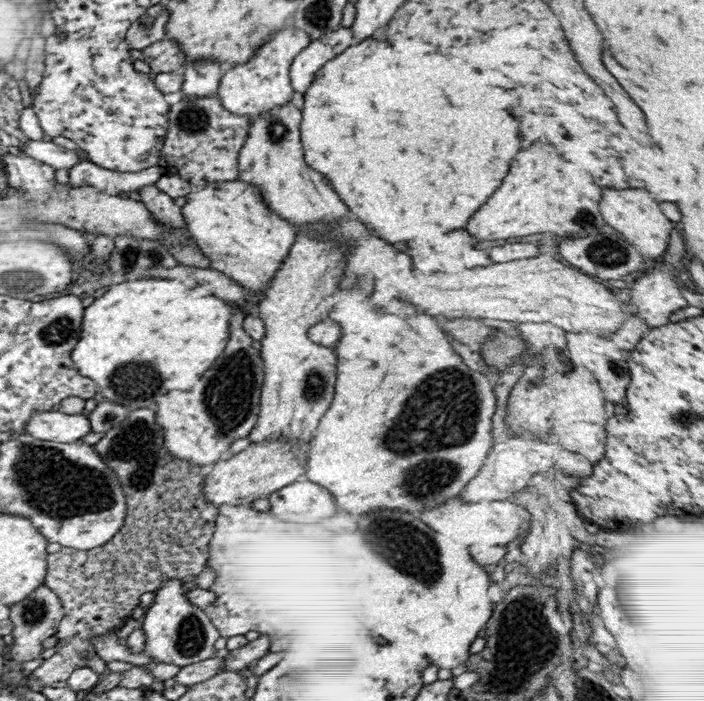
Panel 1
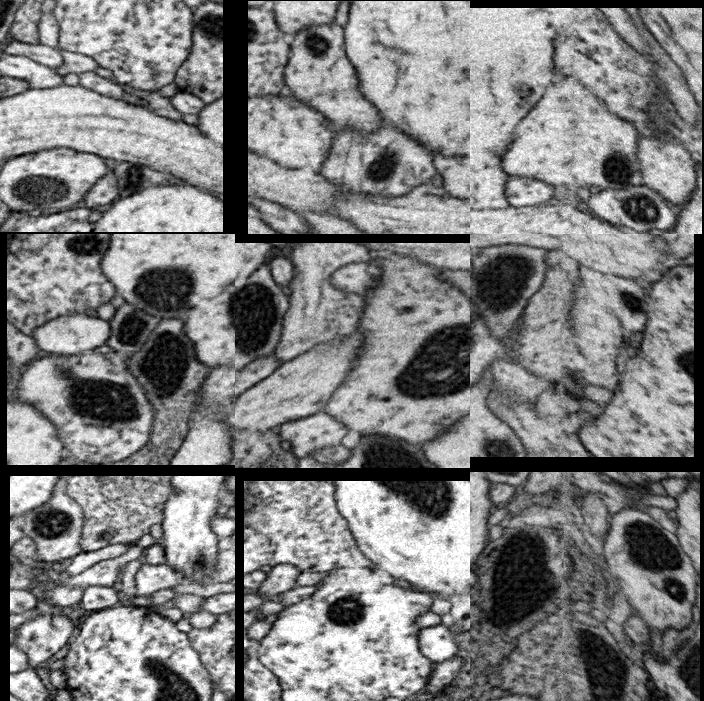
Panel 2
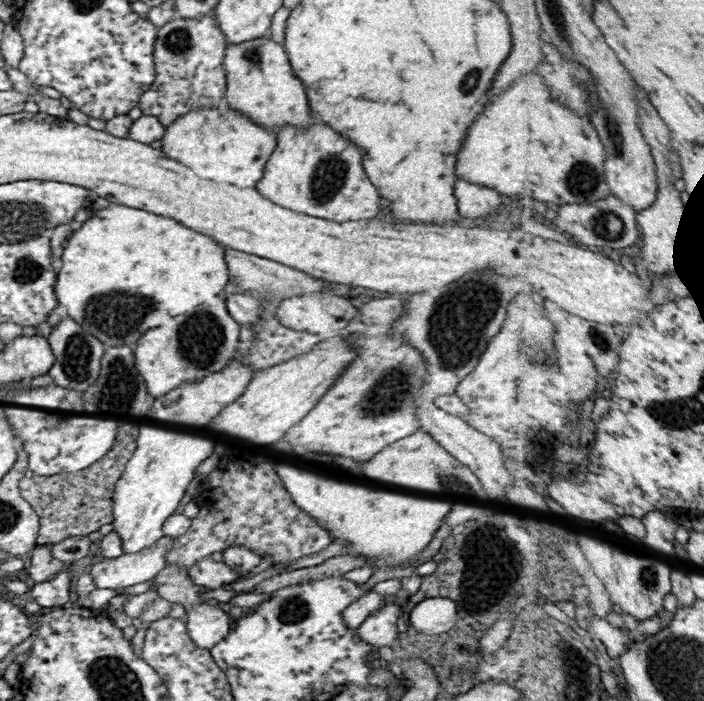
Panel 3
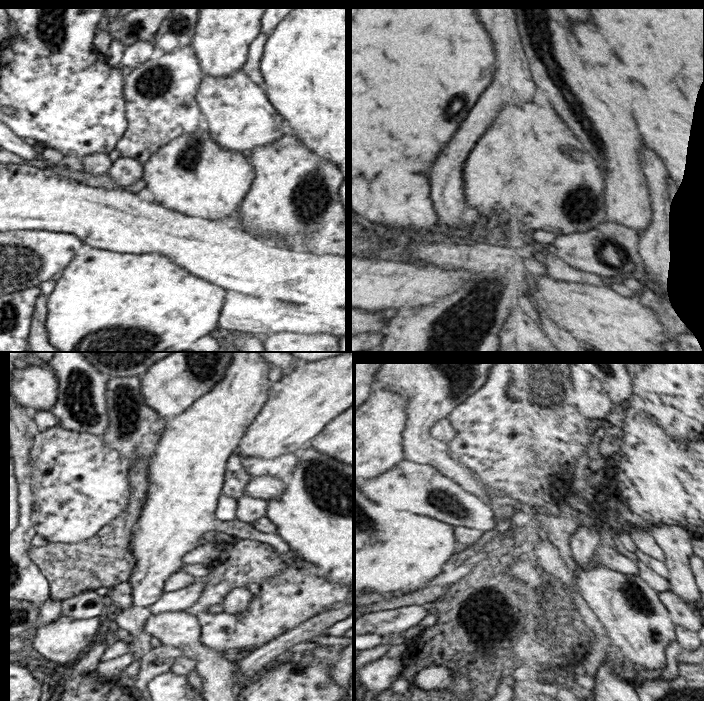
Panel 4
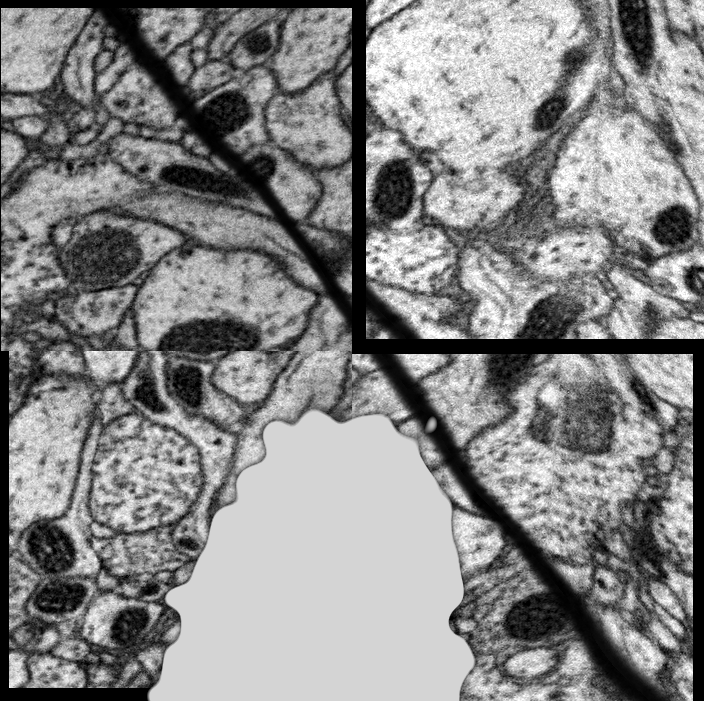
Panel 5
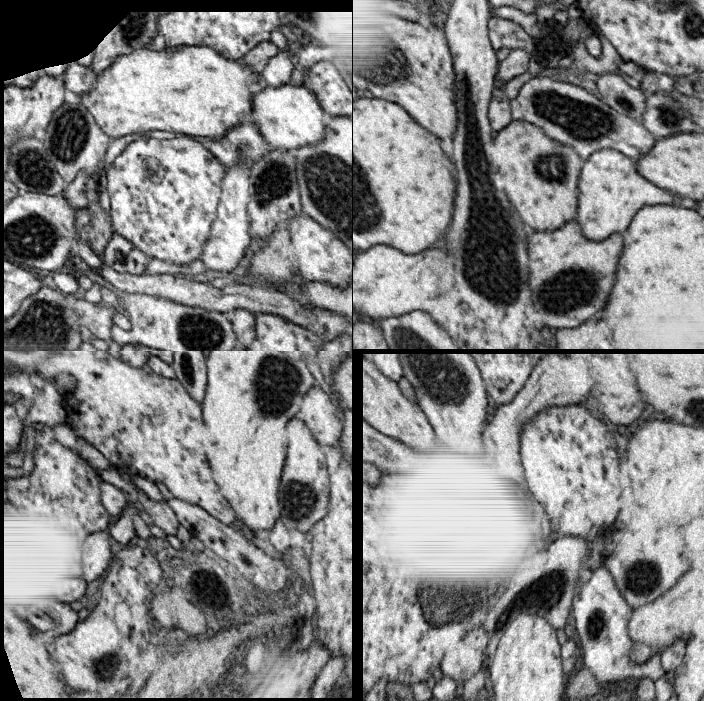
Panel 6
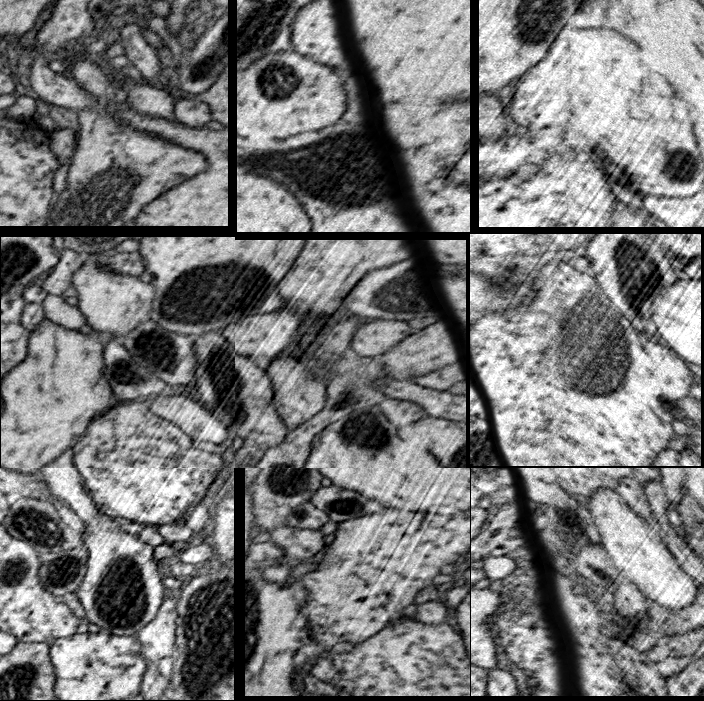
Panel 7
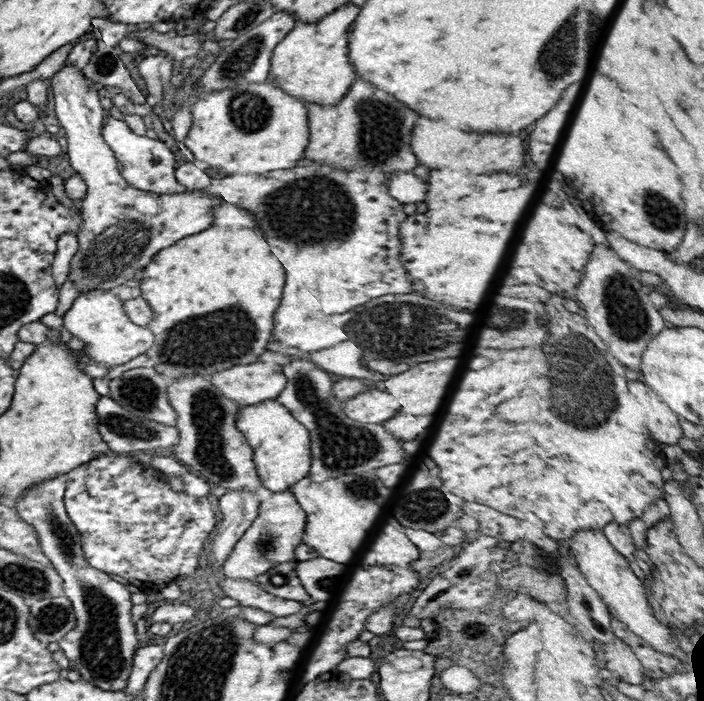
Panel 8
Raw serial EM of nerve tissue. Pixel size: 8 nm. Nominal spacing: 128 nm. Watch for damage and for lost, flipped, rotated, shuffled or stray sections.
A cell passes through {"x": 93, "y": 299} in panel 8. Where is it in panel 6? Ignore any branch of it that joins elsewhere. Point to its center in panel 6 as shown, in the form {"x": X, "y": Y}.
{"x": 288, "y": 117}

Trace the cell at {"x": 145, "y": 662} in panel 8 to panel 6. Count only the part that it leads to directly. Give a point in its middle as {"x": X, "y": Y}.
{"x": 11, "y": 284}

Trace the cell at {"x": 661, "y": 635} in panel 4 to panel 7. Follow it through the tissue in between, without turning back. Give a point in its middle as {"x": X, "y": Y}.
{"x": 640, "y": 551}

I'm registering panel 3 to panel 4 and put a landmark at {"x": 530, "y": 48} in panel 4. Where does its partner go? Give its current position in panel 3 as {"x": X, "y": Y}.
{"x": 549, "y": 14}

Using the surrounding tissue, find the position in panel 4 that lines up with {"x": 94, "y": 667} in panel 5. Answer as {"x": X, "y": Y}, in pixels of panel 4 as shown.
{"x": 47, "y": 679}

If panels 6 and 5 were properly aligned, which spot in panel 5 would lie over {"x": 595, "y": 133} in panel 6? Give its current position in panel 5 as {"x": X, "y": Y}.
{"x": 243, "y": 107}

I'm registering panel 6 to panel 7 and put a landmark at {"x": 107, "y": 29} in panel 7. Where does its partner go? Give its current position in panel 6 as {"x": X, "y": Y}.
{"x": 544, "y": 0}

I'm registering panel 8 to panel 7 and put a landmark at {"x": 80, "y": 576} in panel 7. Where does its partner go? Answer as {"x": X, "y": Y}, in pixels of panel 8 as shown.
{"x": 63, "y": 627}

